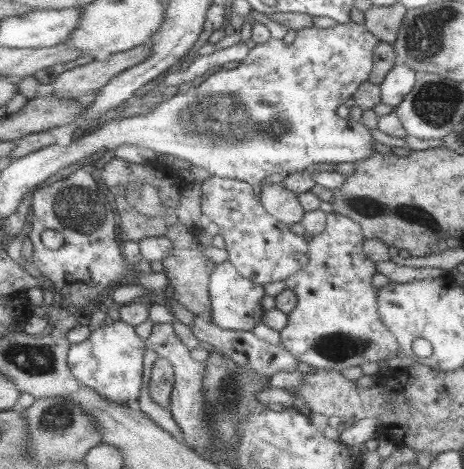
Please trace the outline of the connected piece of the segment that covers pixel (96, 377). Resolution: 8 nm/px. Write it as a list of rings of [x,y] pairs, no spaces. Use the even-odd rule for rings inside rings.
[[[124,320],[102,325],[84,343],[73,344],[70,353],[70,367],[77,378],[99,391],[112,401],[135,405],[144,389],[144,357],[150,349],[147,339],[142,339],[136,326]]]

